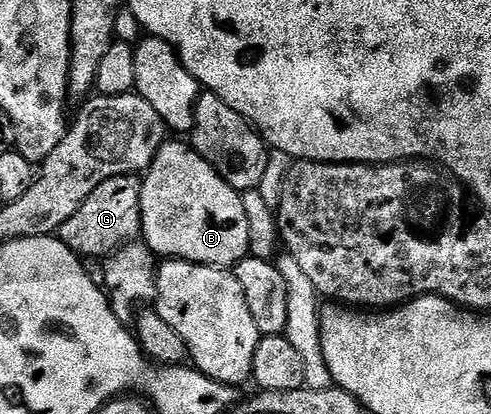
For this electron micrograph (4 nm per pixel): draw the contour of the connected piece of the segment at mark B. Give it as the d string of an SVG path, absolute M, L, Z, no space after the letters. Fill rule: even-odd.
M173 139L162 146L145 177L142 228L145 244L163 259L234 267L251 252L251 220L247 214L247 201L239 198L242 197L240 190L232 187L195 148L179 141L182 140Z

